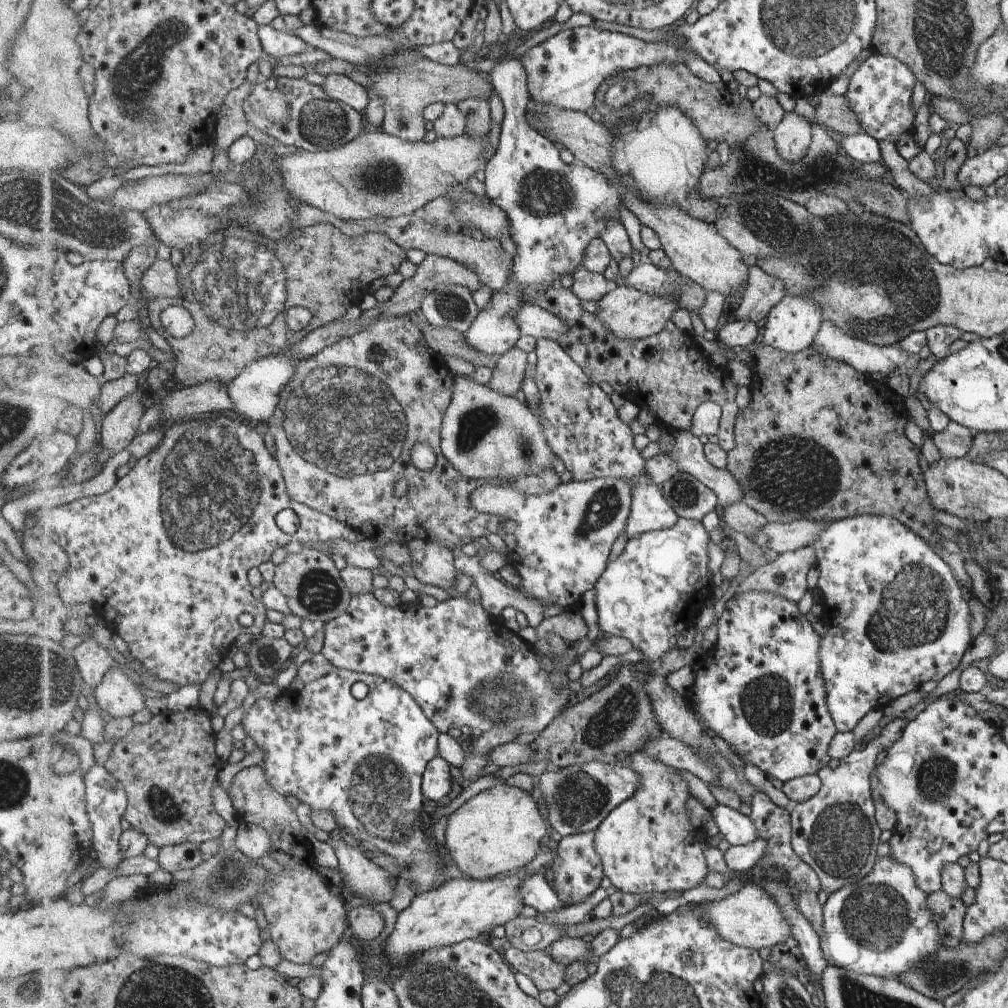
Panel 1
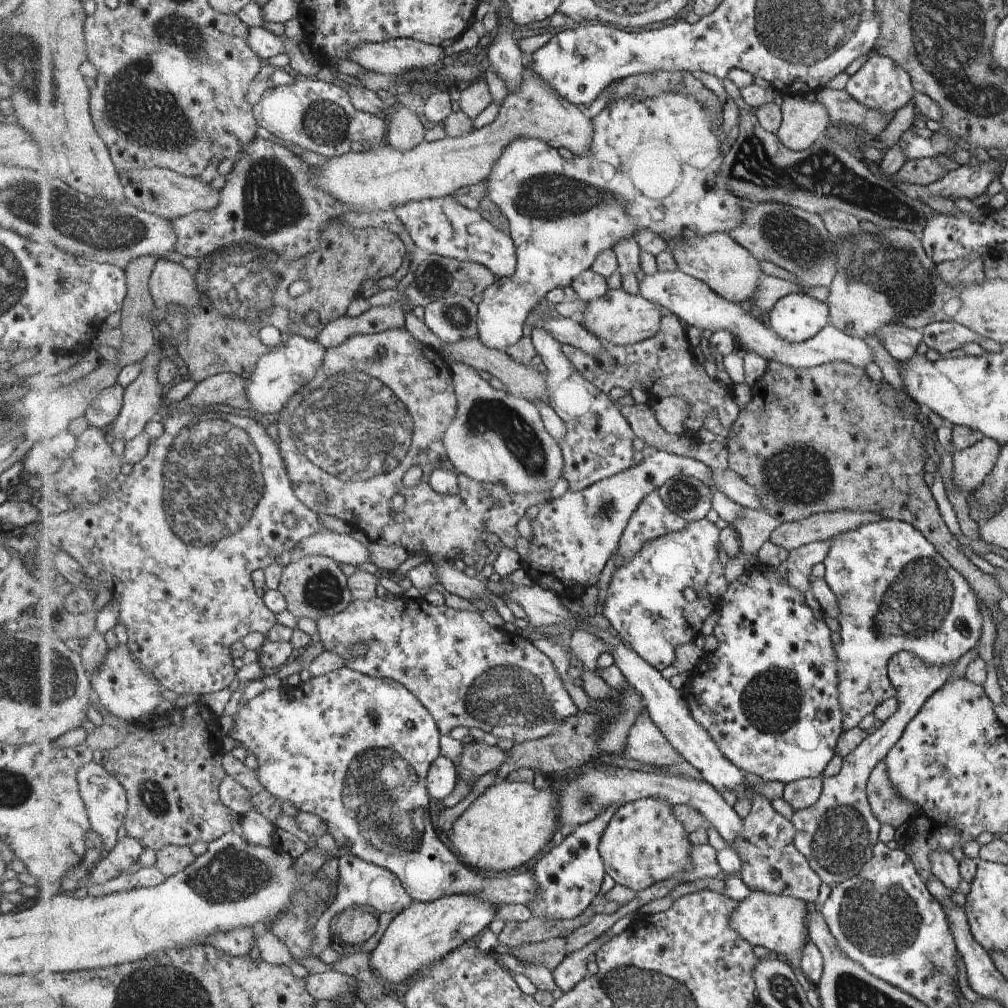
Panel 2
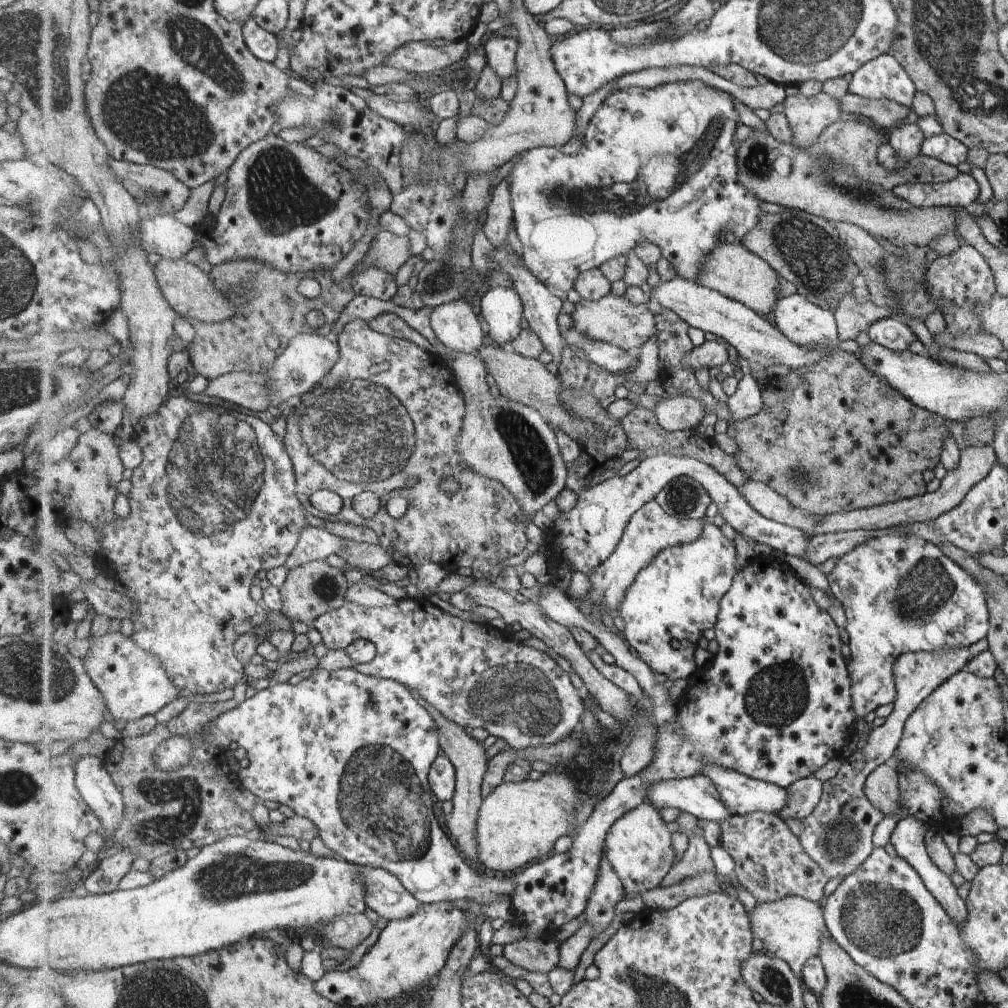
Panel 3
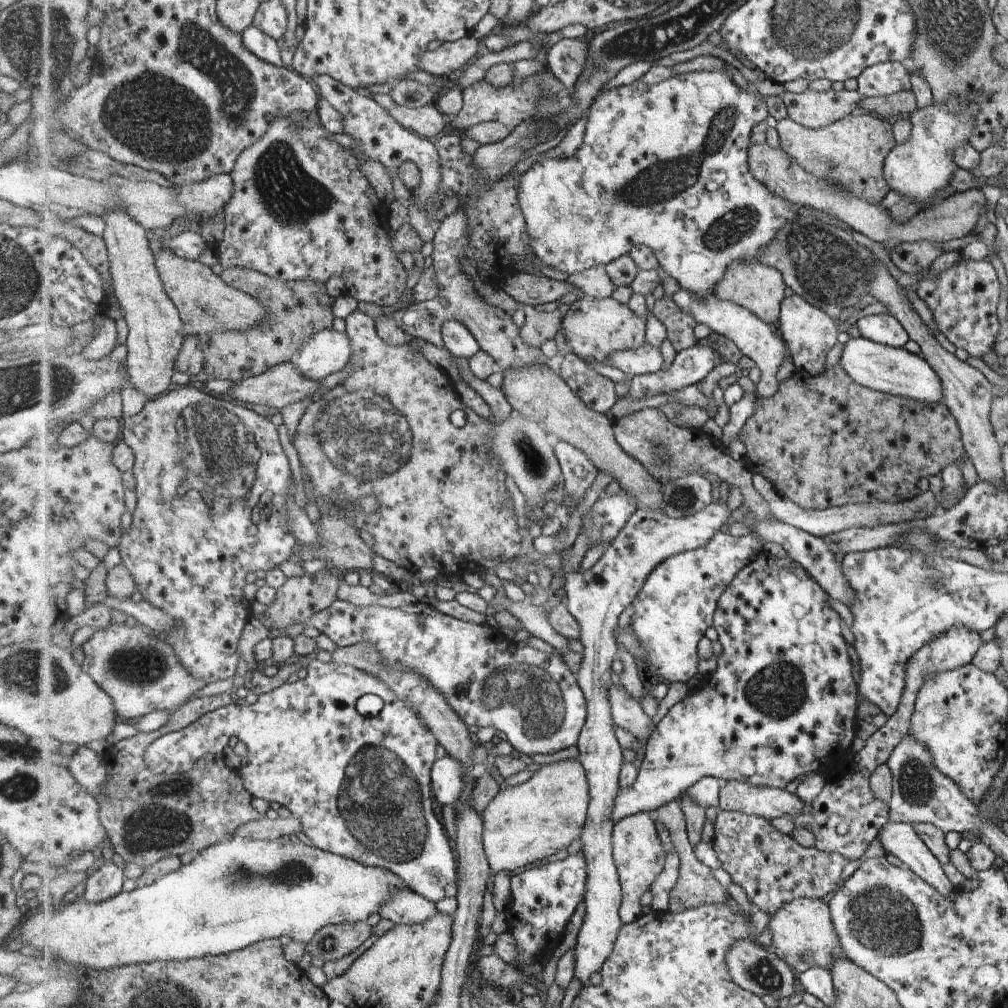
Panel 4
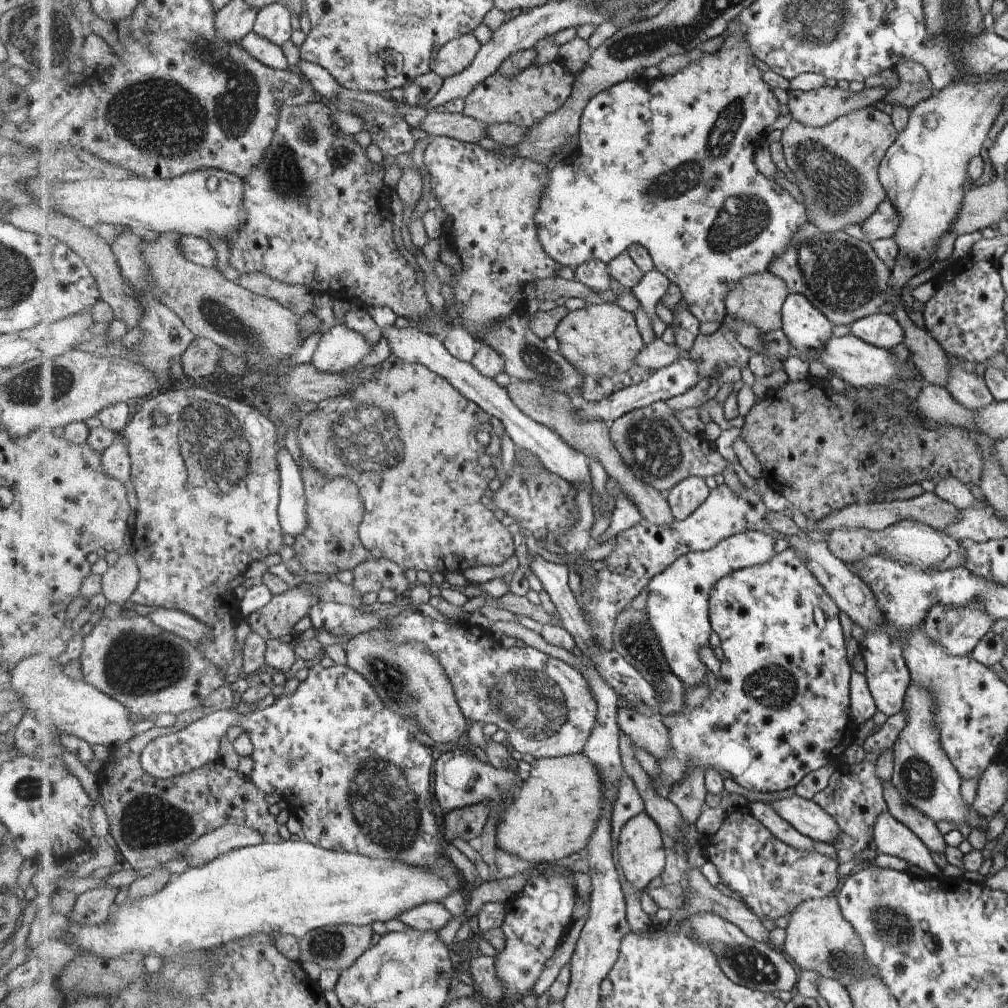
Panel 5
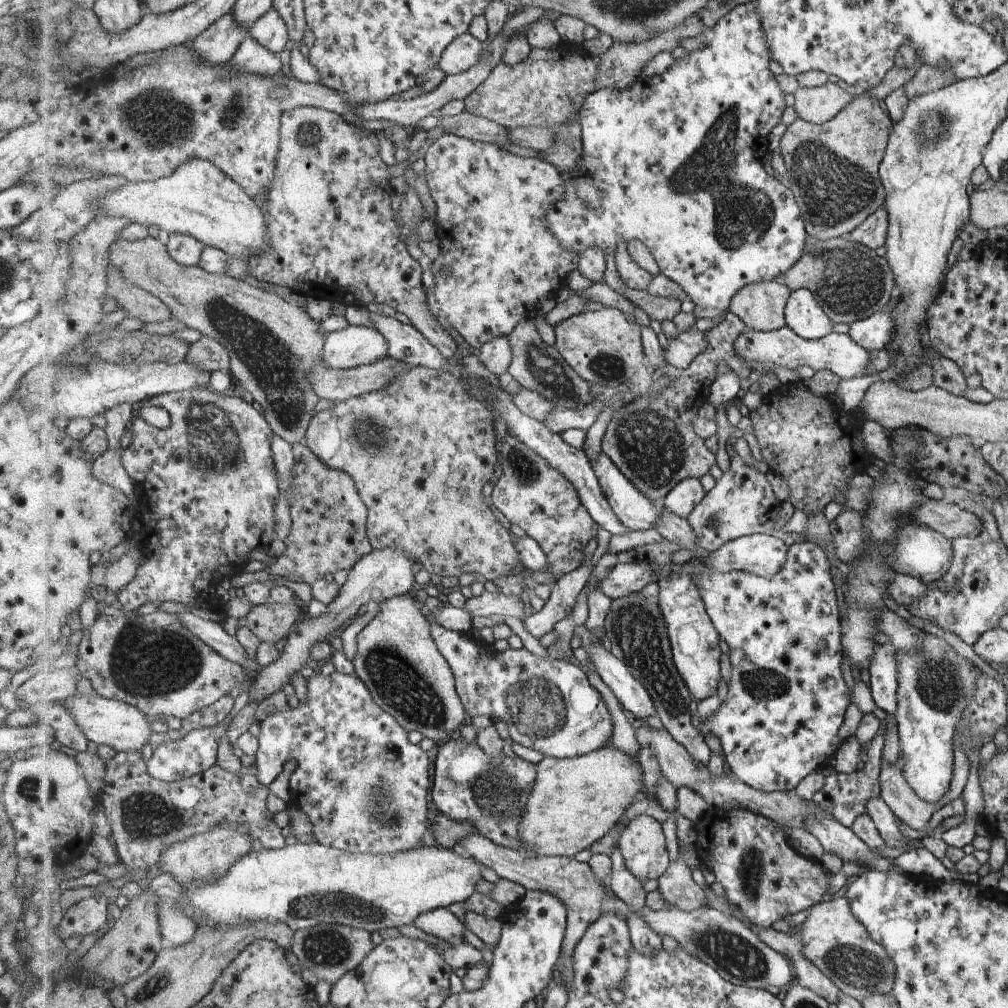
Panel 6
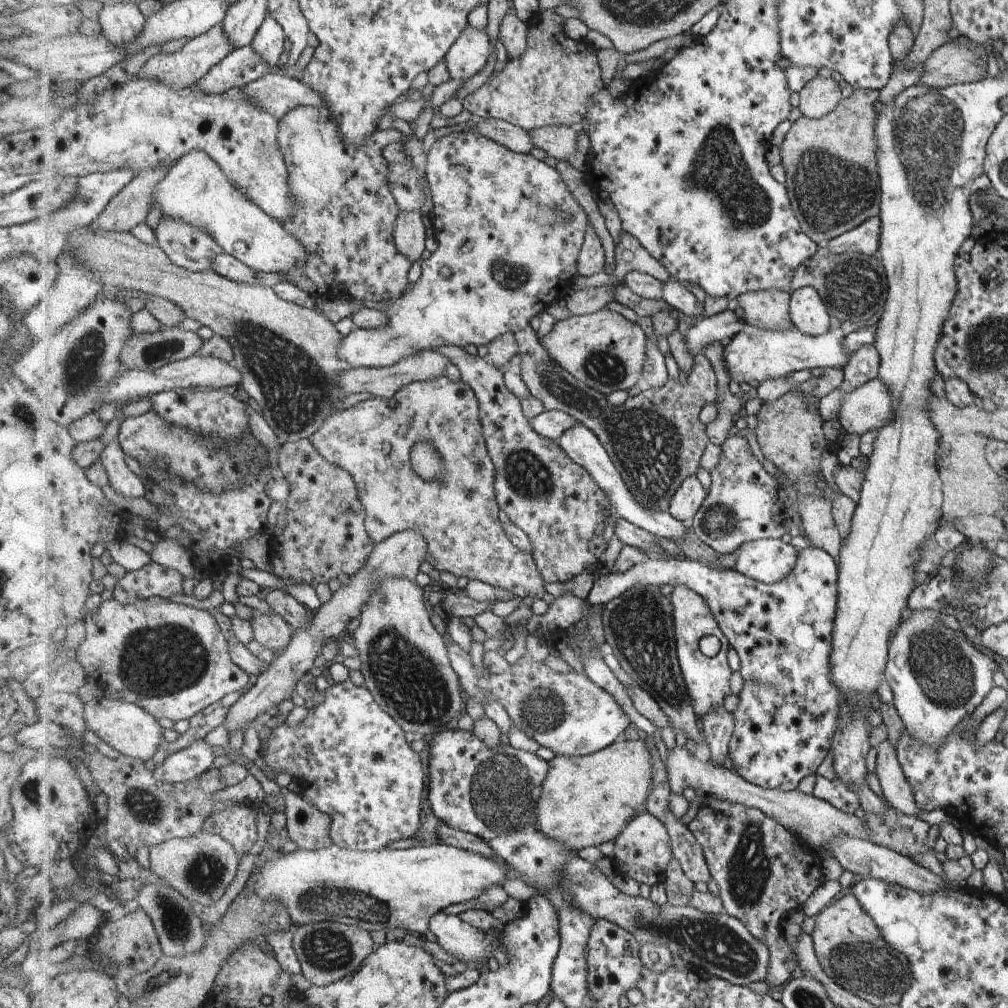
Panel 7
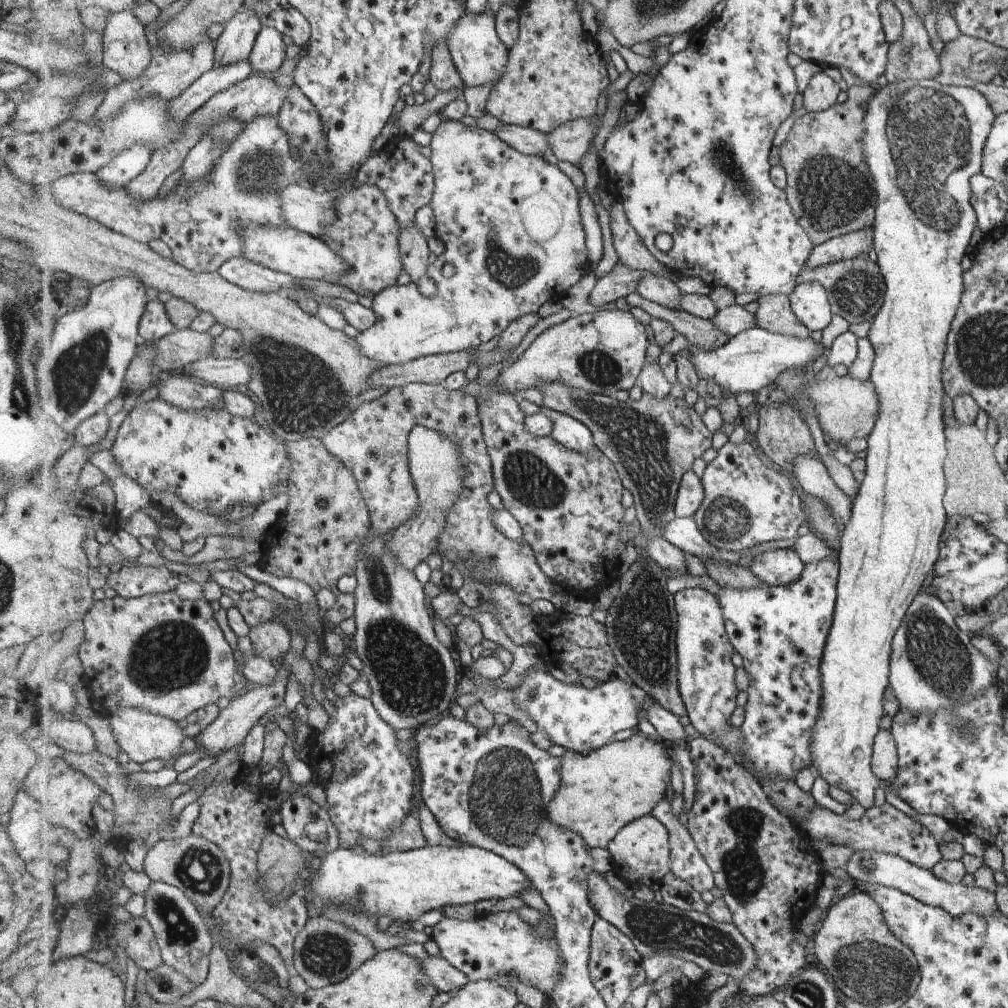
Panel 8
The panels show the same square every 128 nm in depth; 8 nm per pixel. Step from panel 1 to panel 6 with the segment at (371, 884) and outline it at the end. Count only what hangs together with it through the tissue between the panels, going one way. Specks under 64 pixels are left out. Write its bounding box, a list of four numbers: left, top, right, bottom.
[415,907,466,946]

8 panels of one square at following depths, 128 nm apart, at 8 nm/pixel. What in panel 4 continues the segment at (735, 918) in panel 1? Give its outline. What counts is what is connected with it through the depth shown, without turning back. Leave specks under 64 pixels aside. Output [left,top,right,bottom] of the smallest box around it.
[768,897,850,975]

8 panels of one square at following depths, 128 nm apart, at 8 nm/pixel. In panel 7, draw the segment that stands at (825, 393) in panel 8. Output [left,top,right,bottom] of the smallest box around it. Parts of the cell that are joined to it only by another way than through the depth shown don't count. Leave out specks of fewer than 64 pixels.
[838,378,892,436]

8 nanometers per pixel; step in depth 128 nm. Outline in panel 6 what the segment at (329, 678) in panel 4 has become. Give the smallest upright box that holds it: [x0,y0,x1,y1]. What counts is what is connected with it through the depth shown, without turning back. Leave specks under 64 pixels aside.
[148,670,432,853]

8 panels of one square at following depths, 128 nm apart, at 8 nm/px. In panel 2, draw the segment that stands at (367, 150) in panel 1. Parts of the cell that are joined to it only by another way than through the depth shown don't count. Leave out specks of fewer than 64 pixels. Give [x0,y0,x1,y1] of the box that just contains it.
[313,60,594,213]

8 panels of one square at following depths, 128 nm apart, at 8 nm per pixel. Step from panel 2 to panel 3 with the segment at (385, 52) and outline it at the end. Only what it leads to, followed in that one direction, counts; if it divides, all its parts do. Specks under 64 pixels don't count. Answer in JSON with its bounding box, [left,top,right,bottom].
[385,38,473,75]

